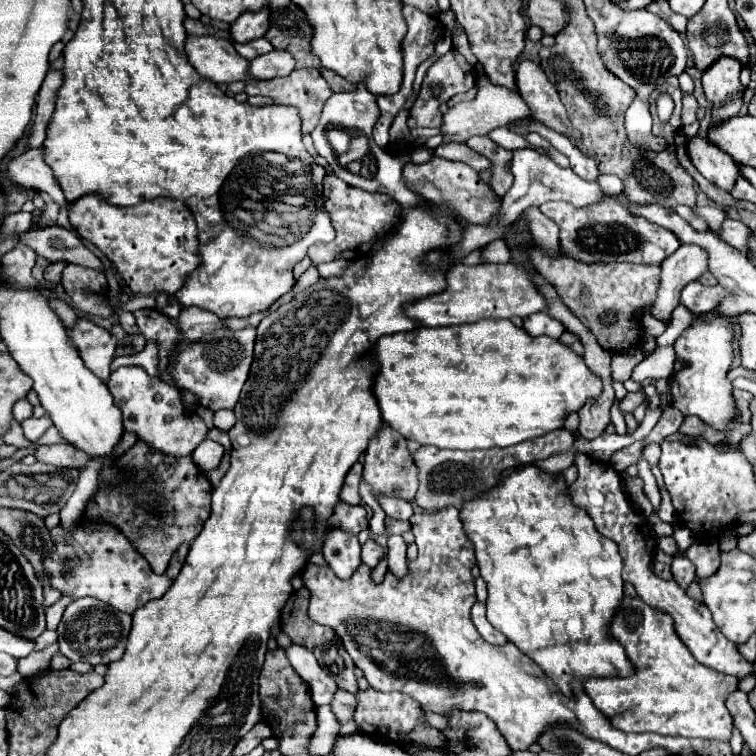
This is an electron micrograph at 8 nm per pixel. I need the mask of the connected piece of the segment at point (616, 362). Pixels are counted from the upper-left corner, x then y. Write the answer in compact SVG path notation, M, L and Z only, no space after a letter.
M638 348L634 352L614 352L612 354L612 378L618 382L626 382L634 370L636 364L640 364L644 360L644 352Z

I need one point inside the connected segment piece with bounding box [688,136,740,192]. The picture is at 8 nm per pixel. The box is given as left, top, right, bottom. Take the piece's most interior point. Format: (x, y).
(715, 165)

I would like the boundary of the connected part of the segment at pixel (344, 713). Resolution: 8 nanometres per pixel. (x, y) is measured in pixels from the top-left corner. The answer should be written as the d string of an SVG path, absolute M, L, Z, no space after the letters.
M338 690L336 696L334 696L334 700L332 700L332 704L330 704L332 710L336 712L340 724L342 724L342 734L358 730L358 726L354 724L354 718L352 718L354 704L356 704L356 696L350 694L350 692L346 692L346 690Z

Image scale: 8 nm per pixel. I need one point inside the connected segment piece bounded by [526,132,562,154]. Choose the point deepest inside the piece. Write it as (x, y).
(535, 139)

